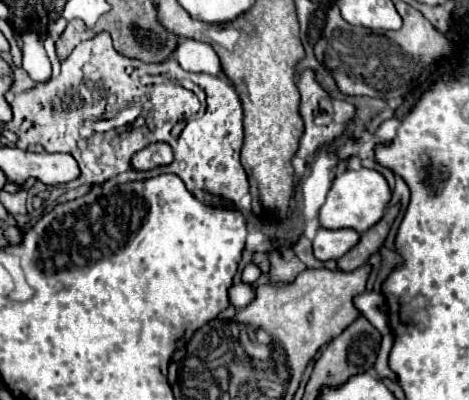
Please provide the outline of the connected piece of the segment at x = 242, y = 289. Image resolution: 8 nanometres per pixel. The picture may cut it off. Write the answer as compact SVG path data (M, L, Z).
M235 284L231 290L229 290L229 296L231 296L231 306L235 306L237 310L245 308L245 304L249 304L249 300L253 300L253 284Z

